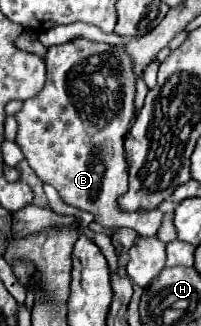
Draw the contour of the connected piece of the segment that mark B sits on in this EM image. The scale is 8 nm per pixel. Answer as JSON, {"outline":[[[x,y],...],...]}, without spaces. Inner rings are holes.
{"outline":[[[78,37],[64,45],[48,47],[44,55],[46,63],[46,85],[44,89],[24,101],[22,111],[16,113],[18,119],[18,137],[16,143],[22,147],[28,165],[36,171],[36,175],[52,185],[60,197],[84,211],[94,215],[96,223],[104,227],[116,225],[144,225],[144,235],[156,235],[162,225],[164,213],[124,213],[118,207],[118,197],[128,189],[128,165],[124,159],[124,137],[128,133],[130,121],[134,117],[134,97],[136,97],[136,81],[134,65],[126,51],[116,49],[108,43],[88,41]]]}

